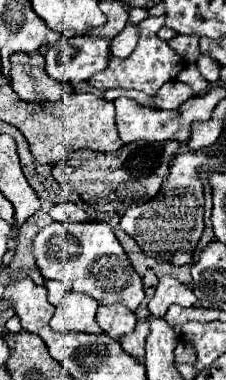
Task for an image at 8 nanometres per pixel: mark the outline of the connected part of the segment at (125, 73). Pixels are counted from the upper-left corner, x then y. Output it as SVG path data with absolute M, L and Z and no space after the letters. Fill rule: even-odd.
M149 16L147 20L141 22L141 28L139 28L139 44L137 48L131 52L129 58L125 60L117 60L117 56L109 54L109 64L103 72L95 74L89 84L95 86L95 88L101 88L101 90L109 90L109 88L133 88L133 90L141 90L145 92L147 96L155 96L155 92L169 80L175 80L177 74L183 70L186 63L173 50L169 48L169 44L165 40L161 40L155 32L165 26L165 16Z

